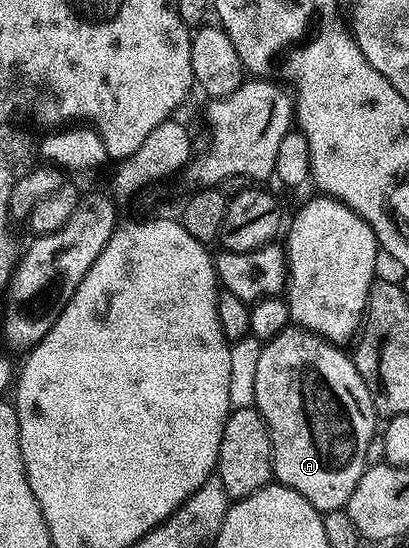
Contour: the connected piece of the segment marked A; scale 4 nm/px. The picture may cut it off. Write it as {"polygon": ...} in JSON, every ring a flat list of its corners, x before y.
{"polygon":[[301,329,281,331,275,339,265,340,260,362,256,364,254,406,270,431,274,458,273,478,282,486,300,493,317,511,340,511,352,497,356,481,366,470,368,441,376,434,374,402,360,377,353,358,341,346,327,343,319,335]]}

